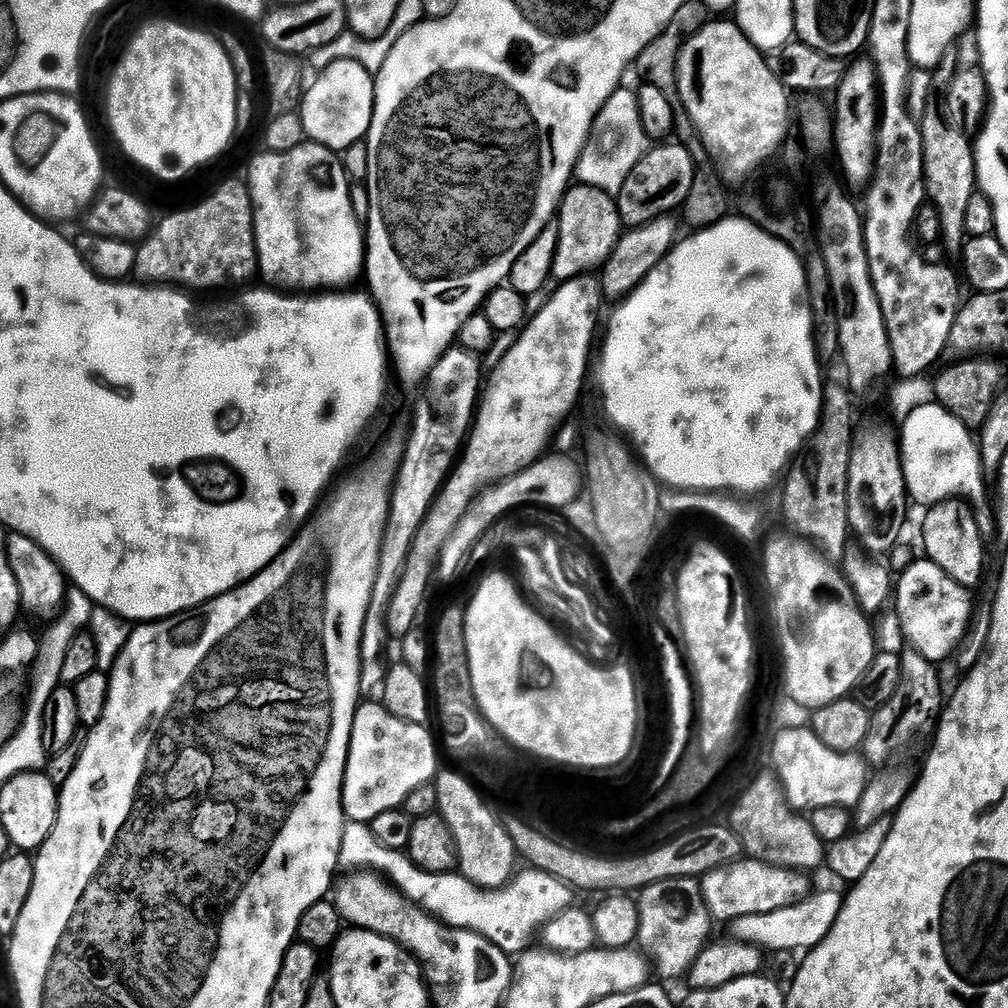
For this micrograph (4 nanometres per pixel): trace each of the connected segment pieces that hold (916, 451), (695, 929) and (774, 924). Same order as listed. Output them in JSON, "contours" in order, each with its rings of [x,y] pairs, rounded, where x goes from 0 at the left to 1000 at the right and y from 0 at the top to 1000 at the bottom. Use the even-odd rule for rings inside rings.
{"contours":[[[[931,400],[911,403],[902,413],[899,446],[900,490],[920,502],[940,497],[972,496],[976,492],[976,460],[973,441],[960,422]],[[964,432],[964,433],[963,433]]],[[[693,872],[655,873],[644,877],[633,889],[635,927],[633,940],[645,953],[654,971],[671,972],[682,969],[686,958],[700,939],[708,914],[698,894]]],[[[829,885],[803,887],[796,895],[768,903],[764,907],[744,907],[740,911],[725,914],[725,928],[742,937],[749,937],[756,942],[766,944],[790,944],[793,940],[810,940],[823,927],[837,902],[838,890]]]]}

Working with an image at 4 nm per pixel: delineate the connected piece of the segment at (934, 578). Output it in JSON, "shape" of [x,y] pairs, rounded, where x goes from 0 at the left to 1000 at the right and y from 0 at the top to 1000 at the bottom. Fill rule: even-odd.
{"shape":[[[914,554],[903,561],[887,581],[887,602],[891,617],[898,633],[904,638],[904,644],[917,652],[924,659],[933,659],[933,656],[940,654],[949,646],[956,632],[961,628],[964,612],[963,587],[957,580],[942,573],[940,569],[928,558],[920,554]]]}

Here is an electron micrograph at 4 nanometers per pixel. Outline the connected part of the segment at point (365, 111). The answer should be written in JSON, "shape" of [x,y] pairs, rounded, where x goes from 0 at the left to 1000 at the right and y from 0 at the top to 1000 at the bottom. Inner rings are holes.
{"shape":[[[332,60],[320,70],[310,84],[305,84],[296,114],[302,134],[309,142],[318,143],[329,151],[339,153],[364,136],[373,108],[373,81],[370,72],[355,61]]]}

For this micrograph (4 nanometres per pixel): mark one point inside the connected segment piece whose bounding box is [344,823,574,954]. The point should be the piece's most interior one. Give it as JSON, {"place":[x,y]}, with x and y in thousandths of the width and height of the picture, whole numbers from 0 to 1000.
{"place":[507,910]}

